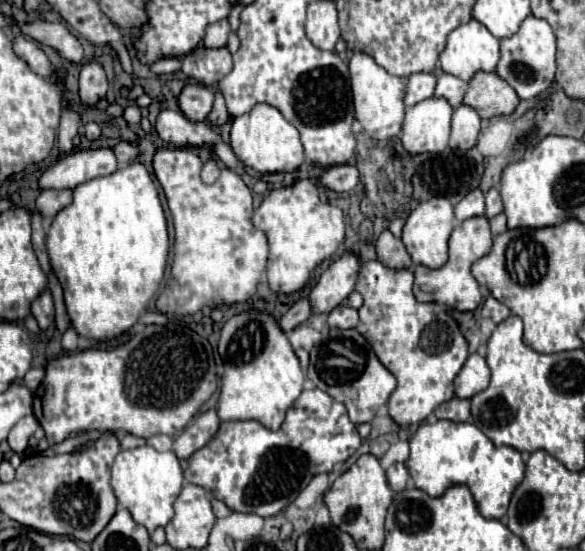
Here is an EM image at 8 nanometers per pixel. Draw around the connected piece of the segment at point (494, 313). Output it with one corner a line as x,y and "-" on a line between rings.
487,297
487,299
485,299
485,305
483,305
481,315
483,315
483,317
493,319
495,323
501,323
503,319
507,319
507,317
511,315
511,311
509,311
503,303
499,303
495,297

